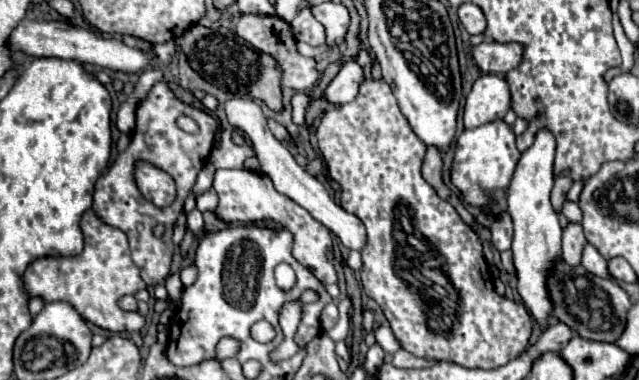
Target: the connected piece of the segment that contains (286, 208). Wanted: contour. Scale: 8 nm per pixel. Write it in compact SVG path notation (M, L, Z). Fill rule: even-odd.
M216 170L214 176L214 190L220 196L216 214L228 224L248 224L254 220L276 220L286 230L294 234L294 258L306 266L320 282L324 284L336 284L338 276L334 270L334 250L332 250L332 234L330 230L314 220L302 206L298 206L288 196L276 192L272 180L262 172L250 172L250 170Z

